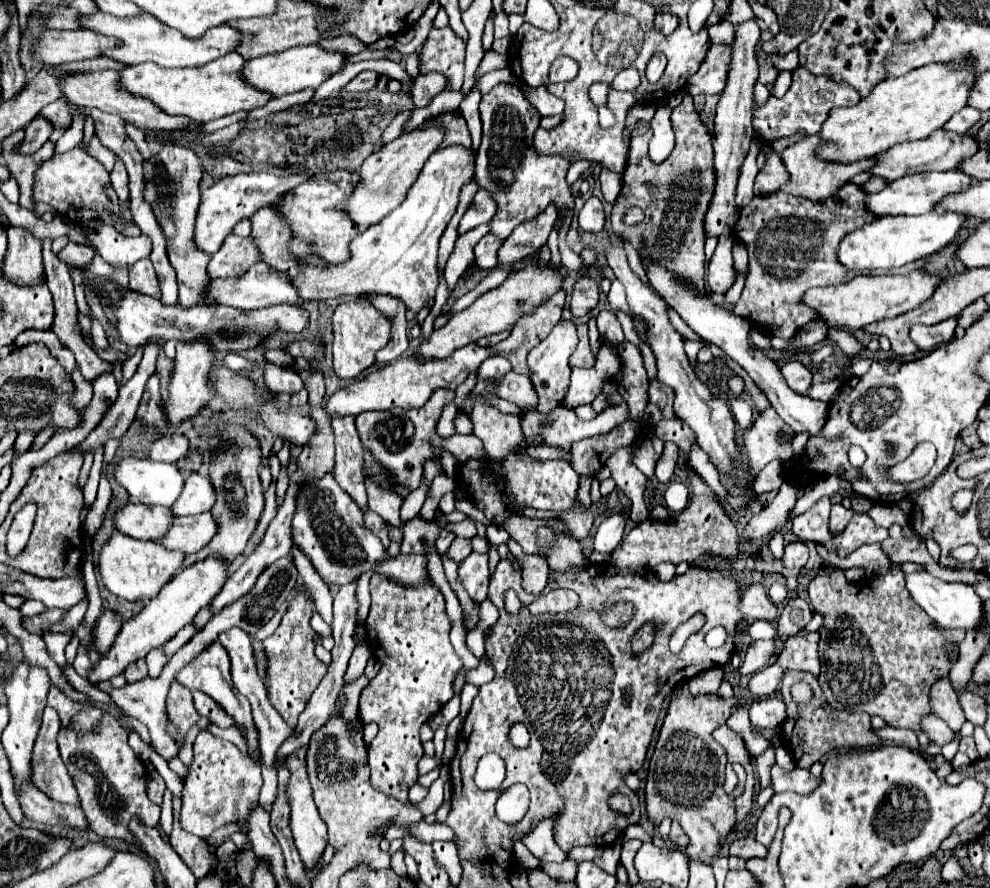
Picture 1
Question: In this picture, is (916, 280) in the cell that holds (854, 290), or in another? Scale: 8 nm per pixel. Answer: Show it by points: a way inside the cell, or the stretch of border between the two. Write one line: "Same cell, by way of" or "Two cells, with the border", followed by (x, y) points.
Same cell, by way of (911, 293)

